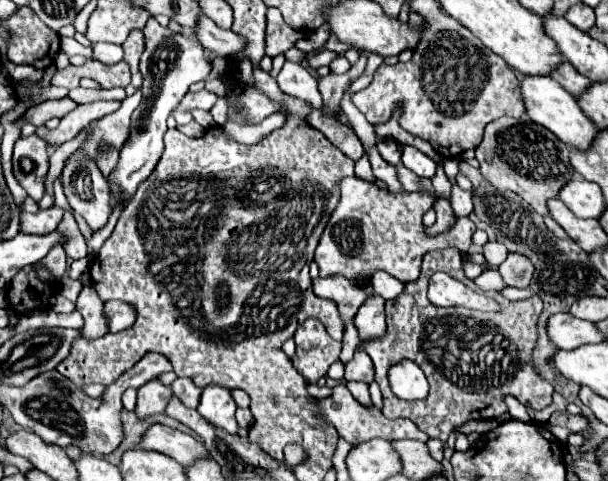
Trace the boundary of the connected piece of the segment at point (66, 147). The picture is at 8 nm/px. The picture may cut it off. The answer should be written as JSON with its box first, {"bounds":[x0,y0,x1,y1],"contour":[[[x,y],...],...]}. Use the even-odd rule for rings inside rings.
{"bounds":[45,130,89,196],"contour":[[[83,130],[71,141],[61,144],[57,148],[51,148],[49,152],[50,167],[46,176],[45,189],[47,193],[54,196],[53,182],[60,176],[64,167],[64,161],[74,153],[85,142],[89,130]]]}

